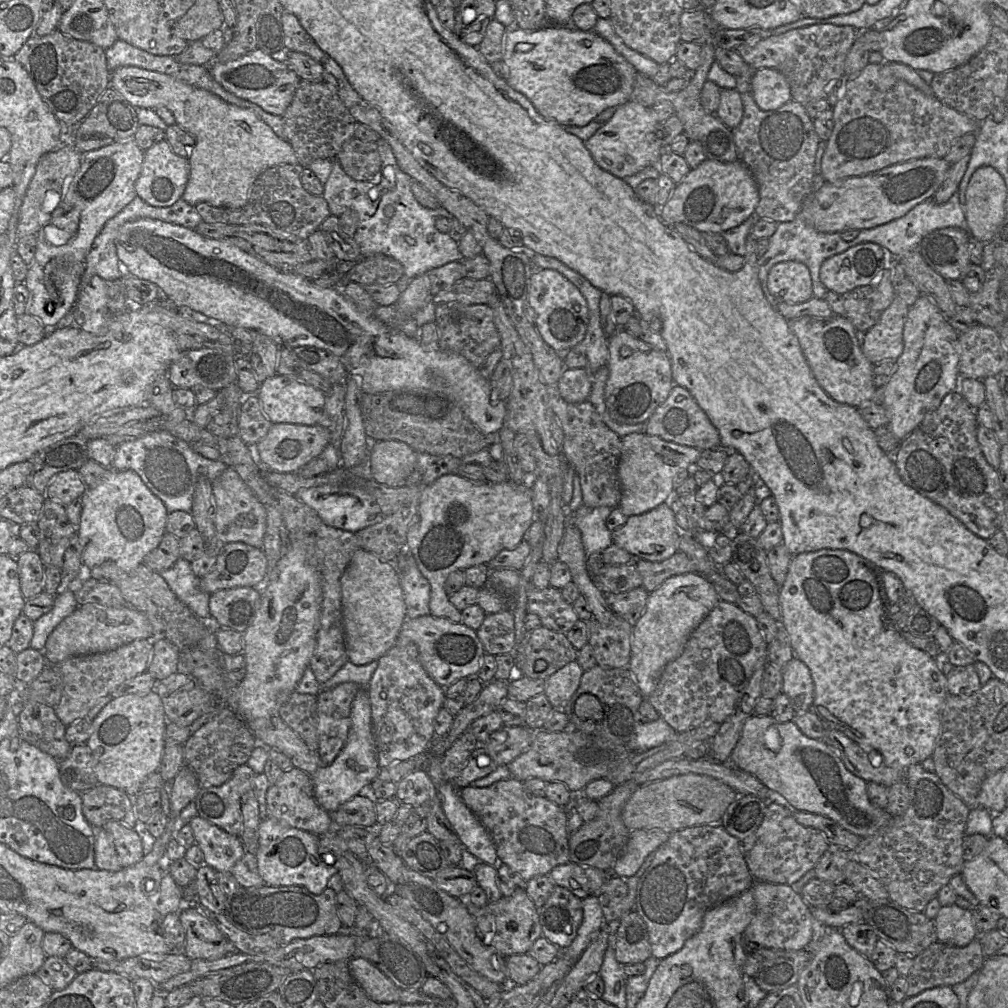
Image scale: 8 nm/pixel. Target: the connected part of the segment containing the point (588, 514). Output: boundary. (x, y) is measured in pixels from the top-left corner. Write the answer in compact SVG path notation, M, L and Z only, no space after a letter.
M583 504L571 513L568 524L574 524L580 530L587 559L613 544L612 532L606 526L611 512L612 508L607 506L590 508Z

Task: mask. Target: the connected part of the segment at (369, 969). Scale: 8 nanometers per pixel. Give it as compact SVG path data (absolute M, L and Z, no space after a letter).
M352 957L347 965L354 980L367 996L379 1003L398 1002L400 990L378 968L363 958Z

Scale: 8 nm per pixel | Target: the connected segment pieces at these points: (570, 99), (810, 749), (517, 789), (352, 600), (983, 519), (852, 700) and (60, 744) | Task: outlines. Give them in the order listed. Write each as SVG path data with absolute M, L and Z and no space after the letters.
M549 25L537 30L527 31L517 27L508 28L504 35L504 50L502 61L508 69L507 84L514 90L523 94L546 119L554 120L562 127L577 126L583 127L592 122L601 112L610 107L619 107L630 101L634 80L638 71L630 64L615 48L595 31L581 31L572 26Z
M750 716L743 725L729 763L780 793L793 811L821 814L861 838L875 835L892 818L885 809L871 803L867 782L847 770L834 748L809 738L793 721L778 722L771 716Z
M511 777L488 787L468 785L460 789L460 796L491 835L499 863L509 866L525 881L548 875L556 866L571 861L568 812L546 797L530 793L522 781Z
M359 548L342 574L340 584L348 661L355 665L377 661L396 644L406 619L406 604L399 572L393 563Z
M956 391L948 393L939 407L927 413L920 425L900 442L894 453L894 462L899 476L906 485L944 507L972 533L988 540L1001 528L1006 493L1001 487L998 470L987 462L977 441L976 410L961 394Z
M822 549L793 556L785 582L779 589L780 627L783 627L788 633L795 658L801 660L810 670L814 683L814 701L810 711L820 719L824 729L844 734L862 748L873 752L874 758L876 757L875 759L881 764L899 770L905 777L906 770L910 765L921 763L926 758L931 757L934 751L941 730L945 701L948 696L947 675L940 670L939 663L935 658L909 644L892 625L891 614L895 605L891 605L887 598L882 581L883 571L885 570L873 562L841 549Z
M26 701L18 715L20 737L57 760L63 760L72 748L66 740L66 726L58 718L54 707L36 701Z

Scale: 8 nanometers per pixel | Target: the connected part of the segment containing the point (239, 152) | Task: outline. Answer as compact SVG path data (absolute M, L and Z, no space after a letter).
M122 66L114 70L110 74L110 86L134 107L166 107L174 116L176 124L191 135L193 146L187 158L189 176L182 194L182 199L191 206L204 202L215 207L236 209L246 203L253 182L263 171L279 164L297 164L292 146L278 137L254 112L227 103L211 92L172 76L134 66Z

